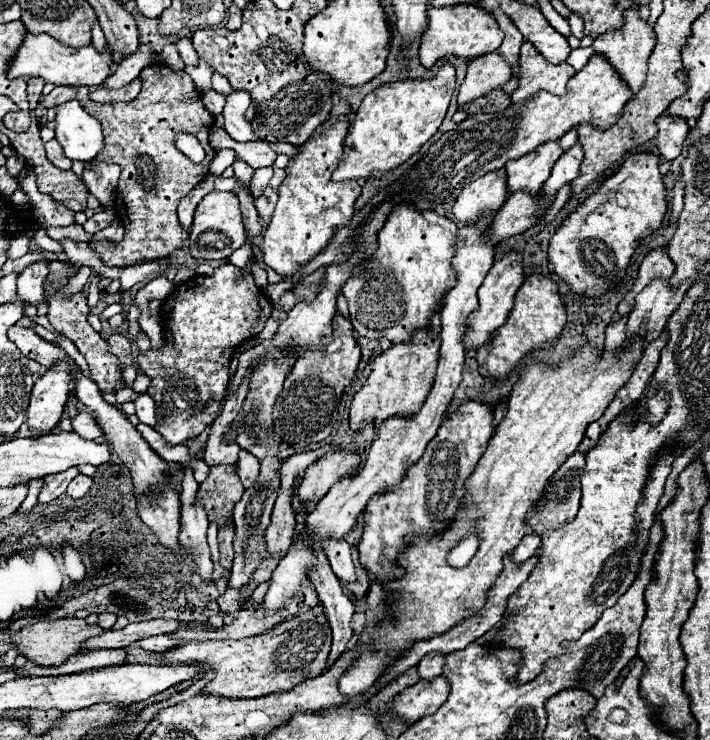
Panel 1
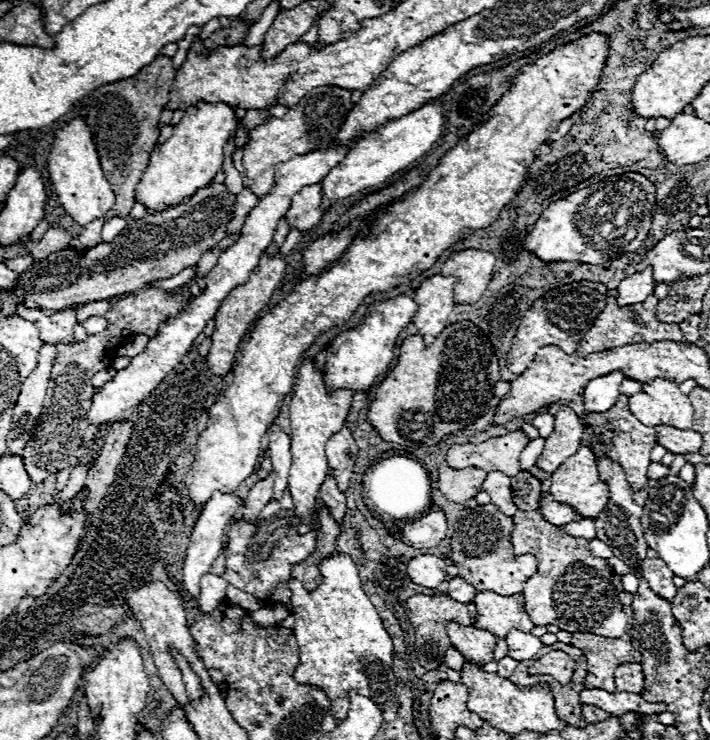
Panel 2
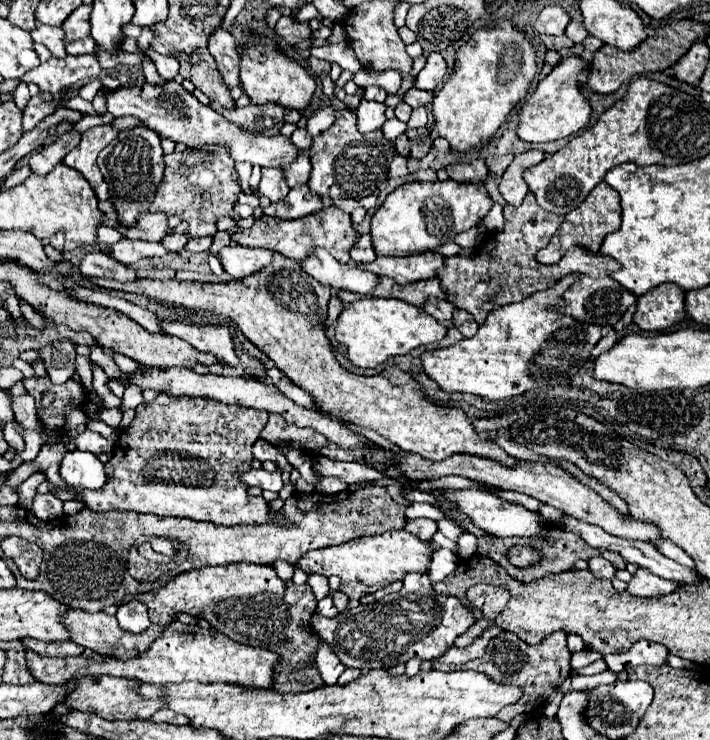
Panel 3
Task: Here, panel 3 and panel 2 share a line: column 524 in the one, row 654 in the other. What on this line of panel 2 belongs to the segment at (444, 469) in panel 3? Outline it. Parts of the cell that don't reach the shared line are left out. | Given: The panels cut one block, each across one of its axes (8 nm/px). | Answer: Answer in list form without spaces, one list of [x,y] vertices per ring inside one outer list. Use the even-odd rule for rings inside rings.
[[[450,622],[446,626],[446,632],[450,636],[452,646],[470,662],[486,664],[494,660],[494,646],[496,636],[488,630],[478,630],[474,626],[462,626],[458,622]]]

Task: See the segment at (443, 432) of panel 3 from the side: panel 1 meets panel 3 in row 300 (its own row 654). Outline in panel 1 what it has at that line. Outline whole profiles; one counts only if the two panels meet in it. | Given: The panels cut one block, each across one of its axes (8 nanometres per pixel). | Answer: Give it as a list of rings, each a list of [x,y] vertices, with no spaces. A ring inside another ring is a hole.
[[[316,606],[290,622],[274,626],[266,634],[242,640],[186,642],[176,650],[162,652],[158,656],[166,658],[168,664],[208,664],[208,668],[216,672],[216,678],[206,688],[212,696],[260,698],[274,692],[288,692],[296,684],[310,680],[312,676],[320,676],[328,660],[330,642],[332,632],[328,628],[328,620],[322,614],[322,606]]]

